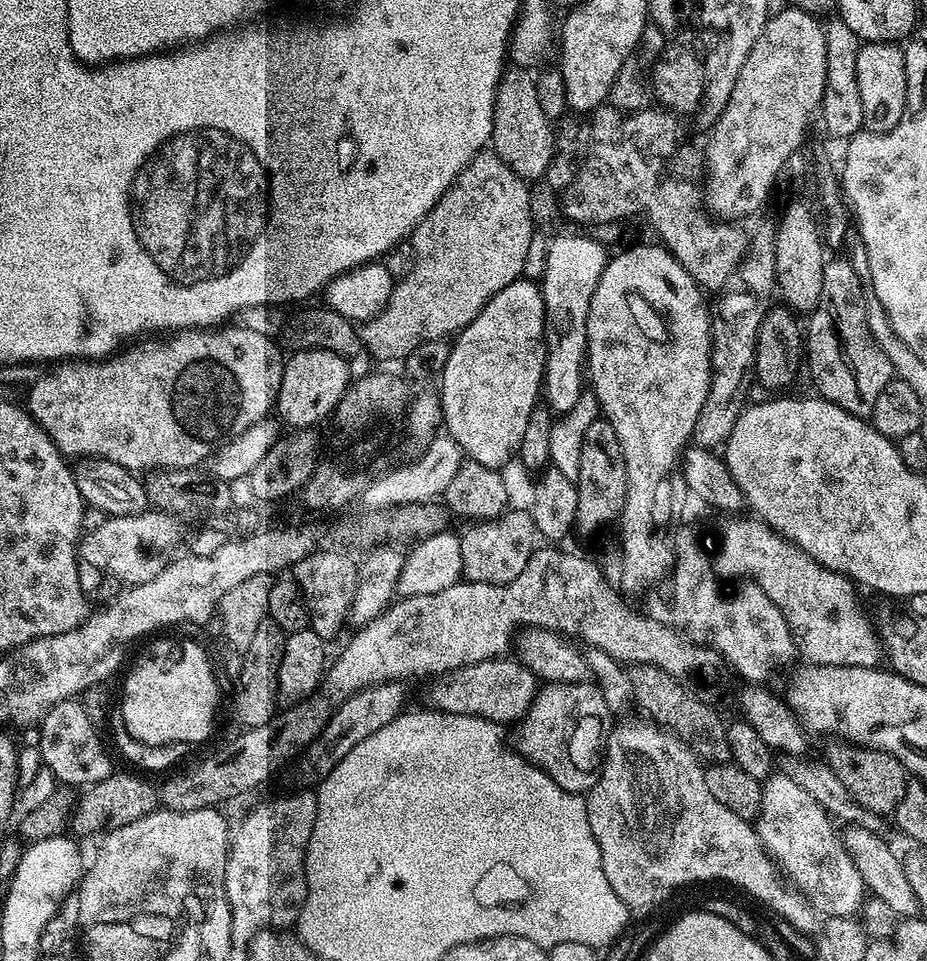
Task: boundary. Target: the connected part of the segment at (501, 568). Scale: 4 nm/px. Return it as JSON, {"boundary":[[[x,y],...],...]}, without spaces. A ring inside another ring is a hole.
{"boundary":[[[505,511],[494,520],[481,520],[468,526],[460,536],[462,576],[470,584],[509,584],[526,570],[538,547],[538,533],[531,511]]]}

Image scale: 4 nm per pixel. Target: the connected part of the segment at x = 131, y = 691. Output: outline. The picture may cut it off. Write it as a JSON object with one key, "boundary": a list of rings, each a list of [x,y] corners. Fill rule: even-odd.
{"boundary":[[[156,640],[136,660],[136,665],[124,680],[124,701],[118,704],[123,714],[126,730],[139,743],[186,743],[196,746],[212,732],[216,724],[216,703],[220,700],[220,688],[216,685],[216,672],[200,644],[192,640]]]}

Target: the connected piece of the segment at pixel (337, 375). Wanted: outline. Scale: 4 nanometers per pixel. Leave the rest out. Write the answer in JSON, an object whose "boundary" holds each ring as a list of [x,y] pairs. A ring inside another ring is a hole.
{"boundary":[[[314,348],[310,352],[296,352],[287,357],[280,393],[276,395],[275,411],[280,411],[279,419],[292,424],[293,429],[308,430],[319,420],[327,421],[335,411],[345,392],[350,387],[348,380],[349,361],[337,352],[327,352],[321,348]]]}

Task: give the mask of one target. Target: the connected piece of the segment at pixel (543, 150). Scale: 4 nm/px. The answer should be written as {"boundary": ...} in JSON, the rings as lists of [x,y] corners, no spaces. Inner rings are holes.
{"boundary":[[[505,67],[496,91],[491,151],[525,182],[540,180],[547,174],[552,155],[556,152],[556,132],[552,126],[553,121],[542,110],[533,73],[528,73],[524,68]]]}

